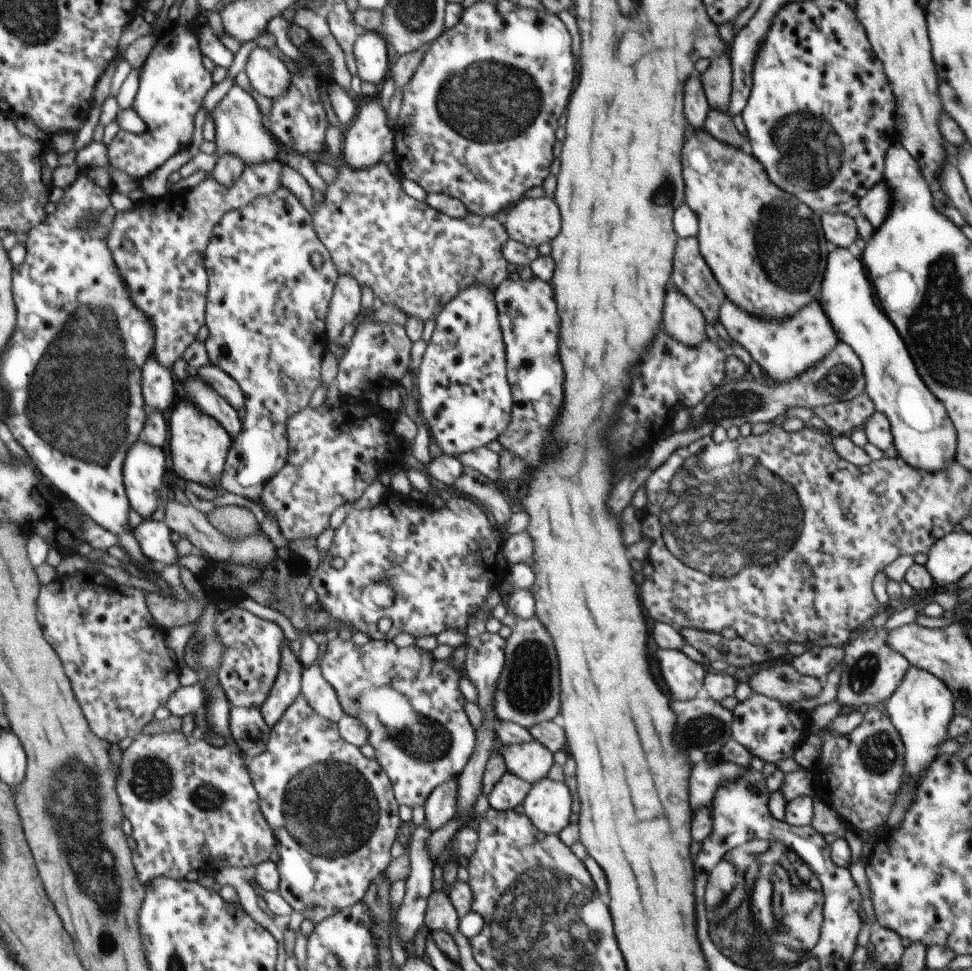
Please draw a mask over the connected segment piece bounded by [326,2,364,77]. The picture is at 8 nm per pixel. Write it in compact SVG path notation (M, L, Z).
M345 2L335 4L326 18L332 36L344 52L345 62L350 74L356 76L358 66L354 57L354 44L364 30L354 21L353 14Z

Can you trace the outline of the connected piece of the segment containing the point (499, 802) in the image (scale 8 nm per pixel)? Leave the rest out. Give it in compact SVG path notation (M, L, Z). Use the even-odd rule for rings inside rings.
M506 772L487 796L490 807L498 811L506 811L523 804L532 784L522 778Z

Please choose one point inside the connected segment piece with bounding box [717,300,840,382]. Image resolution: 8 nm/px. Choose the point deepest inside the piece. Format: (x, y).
(784, 349)

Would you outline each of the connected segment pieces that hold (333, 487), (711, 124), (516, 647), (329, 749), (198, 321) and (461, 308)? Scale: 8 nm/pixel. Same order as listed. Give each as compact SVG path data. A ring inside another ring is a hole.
M347 396L338 407L326 407L325 404L314 409L309 406L292 416L287 423L289 450L286 465L269 479L262 493L262 500L270 515L281 529L286 541L317 538L329 526L332 513L346 502L357 501L366 488L377 477L385 462L395 461L396 456L388 454L388 448L394 436L388 434L393 430L391 416L386 416L358 398Z
M710 109L705 123L705 130L724 145L738 148L746 155L752 156L753 149L748 138L738 132L733 117L729 113Z
M537 617L520 619L505 642L505 664L493 701L498 720L509 721L528 729L534 724L552 721L560 710L558 660L552 638Z
M300 694L298 699L276 722L276 725L271 728L266 749L260 755L249 760L248 770L250 776L252 776L253 784L256 786L257 796L260 798L261 814L274 834L276 840L275 850L278 851L280 856L280 860L277 862L279 873L277 894L292 907L293 911L300 912L304 919L308 919L315 924L322 923L324 920L330 919L334 914L341 912L344 908L361 902L370 884L384 873L393 860L391 847L396 841L396 834L398 834L398 828L401 824L399 805L396 803L390 780L386 772L383 772L383 769L378 765L378 762L366 758L356 746L345 742L339 736L337 724L316 715L316 712L312 710L303 695Z
M276 159L246 165L245 172L228 187L217 181L212 174L202 180L198 186L179 191L168 191L165 196L151 198L141 204L135 204L134 209L117 212L113 219L108 236L108 248L113 254L114 265L119 276L125 281L130 299L145 316L149 318L156 329L156 347L154 355L165 368L173 368L174 363L184 355L193 344L196 332L204 324L204 306L208 306L209 276L204 270L202 254L206 244L213 237L213 232L221 220L231 211L246 207L260 196L267 196L279 190L282 185L283 166ZM124 240L130 240L134 247L130 252L122 248Z
M476 281L460 290L437 315L436 328L428 342L418 376L414 376L418 390L417 404L421 419L431 438L443 451L443 455L458 456L470 450L486 447L497 440L510 425L513 397L507 380L507 359L503 335L495 302L494 290L485 283Z

